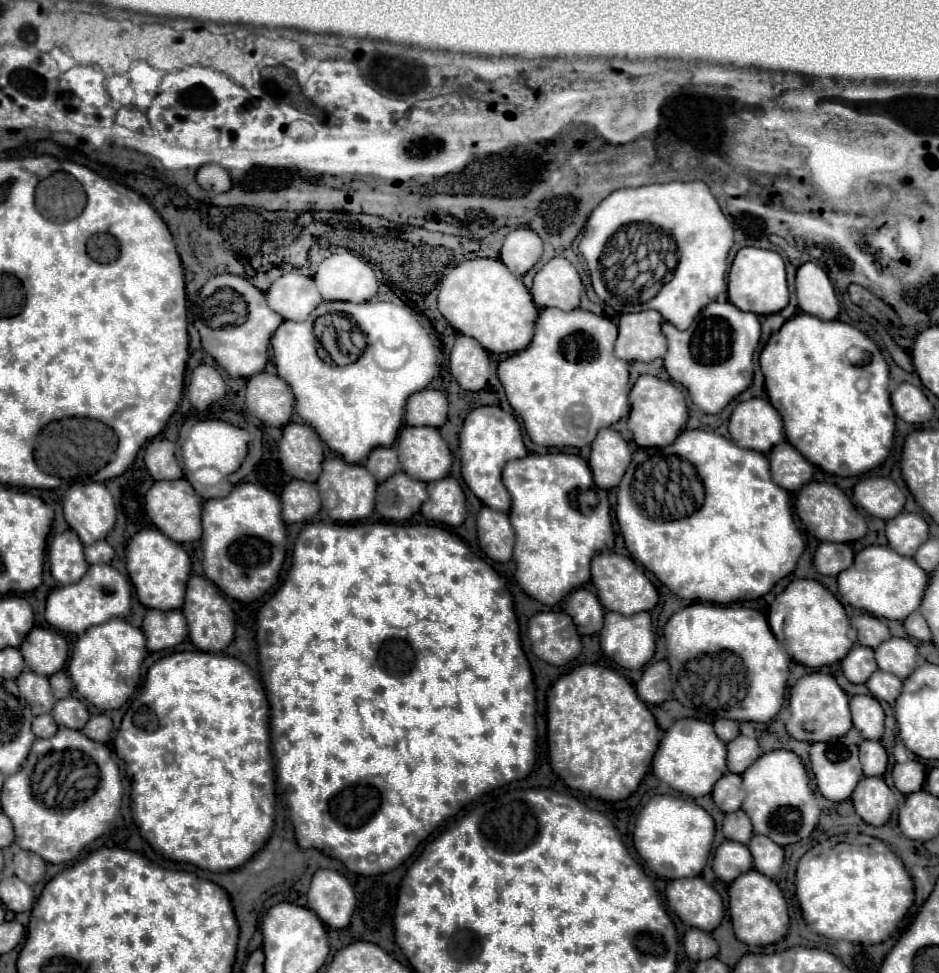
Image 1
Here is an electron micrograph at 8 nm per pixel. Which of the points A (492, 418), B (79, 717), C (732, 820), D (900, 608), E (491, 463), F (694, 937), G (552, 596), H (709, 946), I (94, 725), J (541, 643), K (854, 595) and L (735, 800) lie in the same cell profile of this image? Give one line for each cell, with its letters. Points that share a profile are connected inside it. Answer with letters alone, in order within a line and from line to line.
A E
B
C
D K
F H
G
I
J
L

